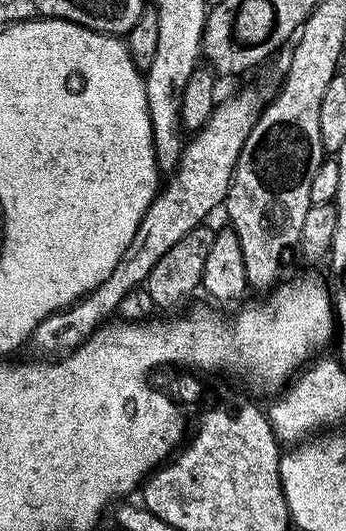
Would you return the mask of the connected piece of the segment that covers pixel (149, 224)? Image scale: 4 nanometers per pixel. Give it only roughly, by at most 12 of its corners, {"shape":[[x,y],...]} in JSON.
{"shape":[[275,88],[219,102],[104,281],[32,336],[69,353],[226,201]]}

